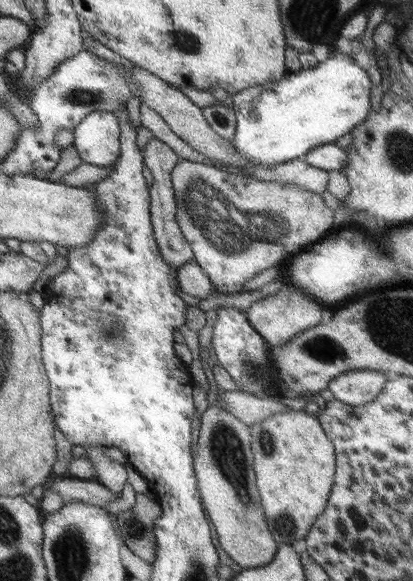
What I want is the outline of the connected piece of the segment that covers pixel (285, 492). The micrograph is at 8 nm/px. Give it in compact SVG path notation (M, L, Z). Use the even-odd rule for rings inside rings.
M289 409L289 411L277 413L272 417L261 420L251 427L251 445L255 462L255 474L257 474L257 488L259 488L259 494L261 494L261 504L265 509L265 520L273 538L279 542L279 545L283 543L289 545L295 540L304 539L310 533L314 522L318 520L319 516L322 516L329 504L331 489L334 488L334 482L337 480L337 456L334 452L333 440L329 440L325 436L325 431L321 428L321 425L322 423L319 422L317 416L306 413L304 409L300 411Z

